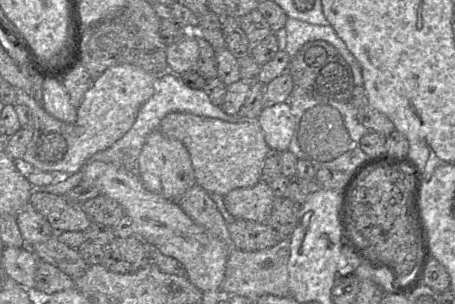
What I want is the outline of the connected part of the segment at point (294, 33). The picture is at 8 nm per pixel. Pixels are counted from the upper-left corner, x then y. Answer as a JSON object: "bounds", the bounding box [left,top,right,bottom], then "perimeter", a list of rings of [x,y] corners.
{"bounds":[284,17,363,86],"perimeter":[[[288,17],[285,29],[286,44],[284,50],[291,58],[304,44],[310,41],[325,41],[334,46],[348,63],[355,85],[363,86],[363,76],[360,64],[332,26],[313,25]]]}

